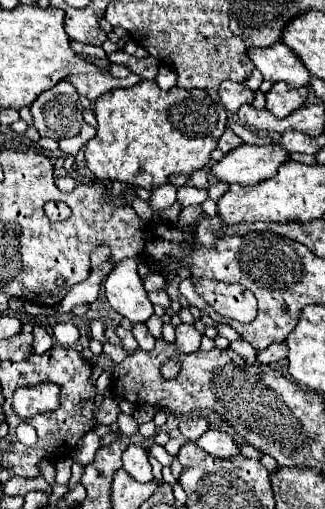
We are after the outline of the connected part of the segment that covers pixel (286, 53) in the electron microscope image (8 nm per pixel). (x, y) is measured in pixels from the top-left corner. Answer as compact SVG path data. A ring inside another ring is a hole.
M276 42L268 48L250 48L248 52L252 64L262 72L264 80L286 82L288 78L288 60L298 60L290 48Z

